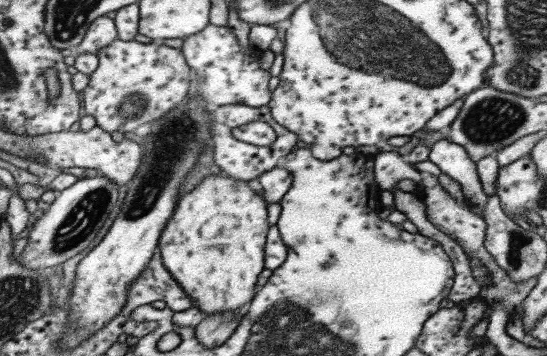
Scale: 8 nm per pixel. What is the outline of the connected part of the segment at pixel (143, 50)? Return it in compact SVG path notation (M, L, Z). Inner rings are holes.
M115 38L108 46L95 52L97 67L88 76L88 83L80 92L80 103L84 114L95 118L95 125L104 132L132 132L141 125L162 118L169 110L186 98L190 69L180 49L155 43L140 43L134 40Z

